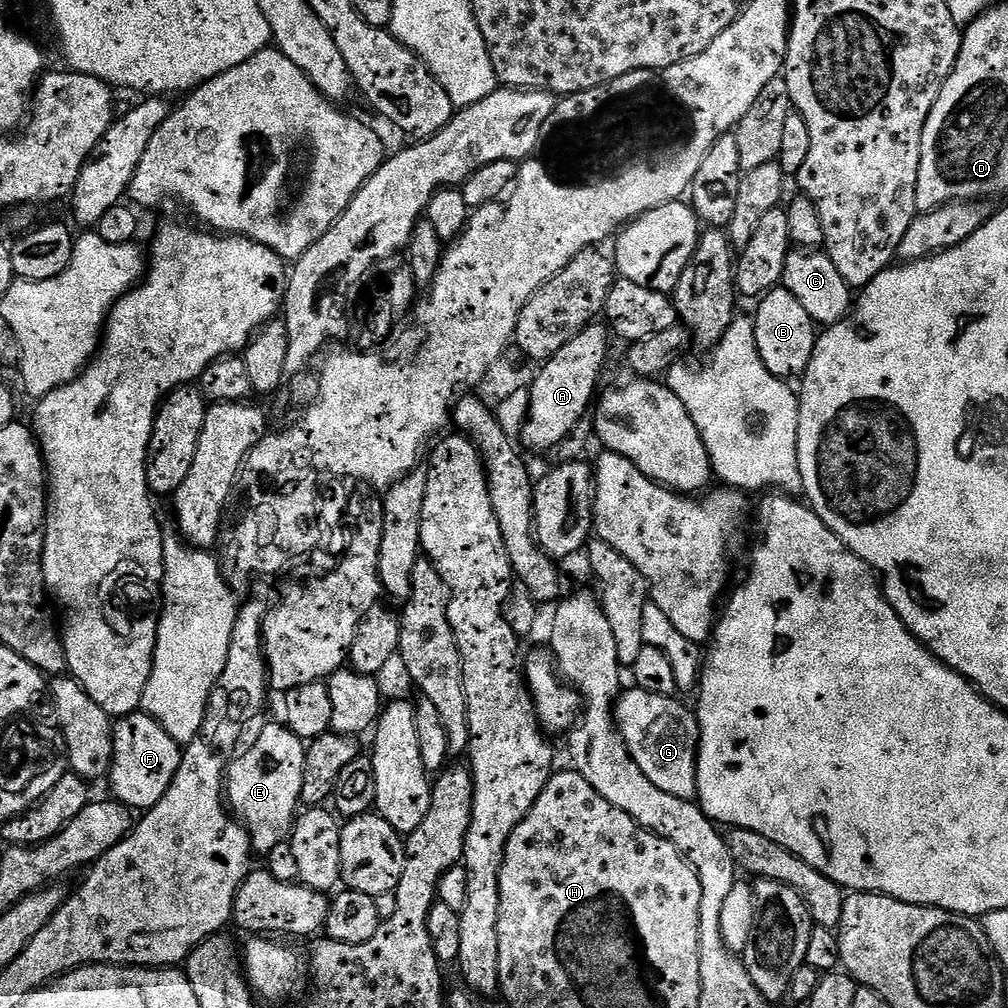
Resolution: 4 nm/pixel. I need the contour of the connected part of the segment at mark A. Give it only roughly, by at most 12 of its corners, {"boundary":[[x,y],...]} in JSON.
{"boundary":[[588,324],[539,365],[525,449],[551,453],[589,415],[609,329]]}

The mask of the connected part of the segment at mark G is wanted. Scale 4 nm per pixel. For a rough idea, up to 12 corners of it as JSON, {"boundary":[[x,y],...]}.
{"boundary":[[635,686],[614,705],[638,770],[695,801],[698,721]]}

